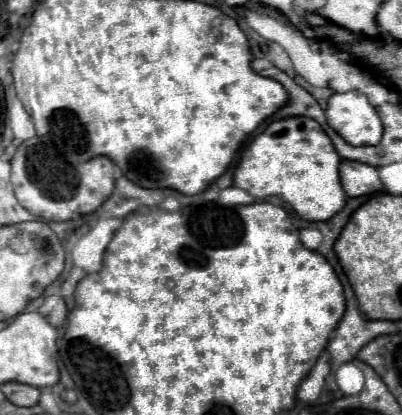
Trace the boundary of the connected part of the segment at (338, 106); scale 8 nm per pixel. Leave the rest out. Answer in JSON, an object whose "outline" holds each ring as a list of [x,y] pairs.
{"outline":[[[362,92],[332,94],[326,108],[328,124],[352,146],[374,146],[380,142],[384,126],[376,108]]]}

